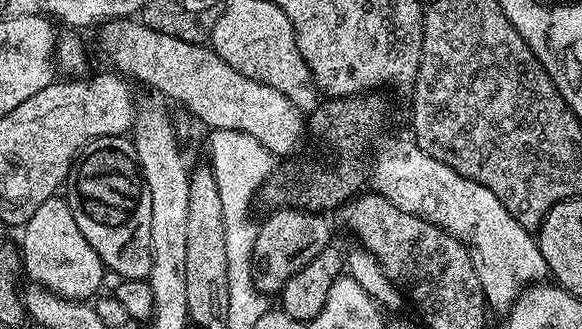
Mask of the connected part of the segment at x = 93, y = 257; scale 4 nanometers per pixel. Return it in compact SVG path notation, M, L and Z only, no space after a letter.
M56 194L48 198L48 202L43 202L36 214L21 225L20 232L22 267L37 287L47 288L52 294L69 300L83 302L89 301L99 291L97 288L102 284L102 275L107 275L108 269L100 254L88 246L88 238L80 234L80 226L76 226L76 218L72 218L72 210L61 195Z

